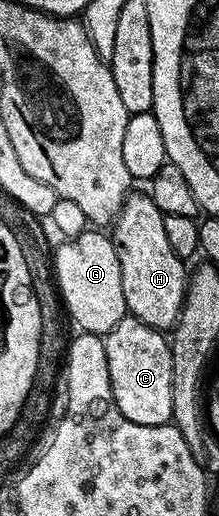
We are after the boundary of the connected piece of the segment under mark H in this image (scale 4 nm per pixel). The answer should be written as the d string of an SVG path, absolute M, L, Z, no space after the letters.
M130 193L111 223L111 237L121 265L126 311L143 324L162 332L176 326L185 302L187 266L175 252L171 240L167 240L165 215L148 193Z

